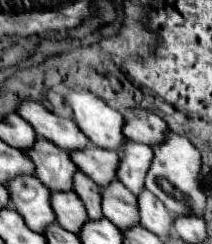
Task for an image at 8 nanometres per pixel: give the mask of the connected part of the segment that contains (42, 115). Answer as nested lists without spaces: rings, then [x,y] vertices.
[[[21,100],[17,104],[17,114],[33,126],[37,136],[51,140],[63,150],[75,150],[75,148],[83,148],[89,144],[87,136],[81,134],[81,130],[75,126],[73,120],[55,116],[41,102]]]

